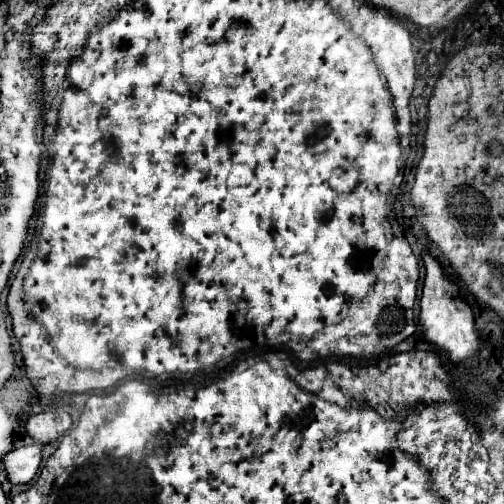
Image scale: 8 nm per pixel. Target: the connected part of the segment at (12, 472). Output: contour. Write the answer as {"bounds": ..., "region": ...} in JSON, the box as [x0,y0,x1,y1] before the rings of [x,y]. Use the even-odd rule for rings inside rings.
{"bounds":[4,444,42,484],"region":[[[30,444],[30,446],[22,446],[8,452],[4,460],[8,480],[12,484],[28,484],[36,476],[40,460],[42,460],[40,444]]]}

